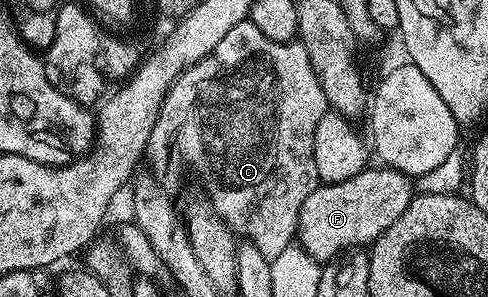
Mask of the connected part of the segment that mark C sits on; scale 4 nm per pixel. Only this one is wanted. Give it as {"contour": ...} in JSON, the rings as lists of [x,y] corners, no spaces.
{"contour":[[[250,19],[237,23],[221,43],[207,57],[203,57],[196,65],[190,65],[183,70],[183,74],[171,84],[171,90],[167,92],[167,98],[163,101],[163,106],[159,112],[157,123],[151,131],[151,138],[148,139],[145,152],[146,160],[151,160],[151,165],[157,172],[163,173],[168,169],[175,173],[183,164],[188,161],[197,172],[203,176],[203,185],[206,196],[210,197],[217,215],[231,228],[231,232],[238,235],[242,240],[251,241],[265,259],[273,262],[285,247],[289,247],[297,237],[299,232],[299,216],[301,207],[305,204],[305,199],[315,190],[316,185],[320,184],[317,175],[317,163],[313,163],[313,135],[317,132],[317,123],[321,123],[321,115],[329,111],[325,91],[321,91],[321,83],[313,71],[313,63],[309,63],[309,51],[298,41],[289,43],[273,43],[273,39],[265,39],[261,31]]]}

